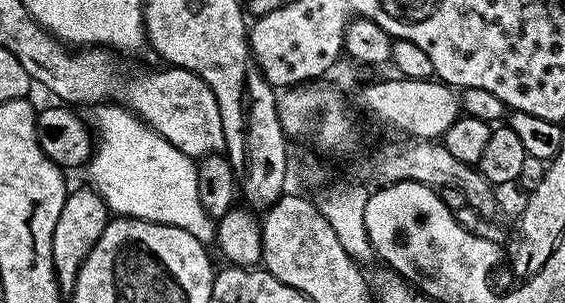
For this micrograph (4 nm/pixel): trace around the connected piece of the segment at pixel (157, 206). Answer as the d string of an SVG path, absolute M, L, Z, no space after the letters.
M98 105L93 111L92 127L96 132L96 146L89 163L85 164L84 171L90 174L89 182L93 190L106 202L107 208L118 217L147 219L153 223L179 227L192 233L196 241L209 244L215 238L216 223L204 213L204 207L200 205L200 197L196 193L198 168L195 160L180 153L176 145L169 143L162 135L156 134L133 111L121 105Z

